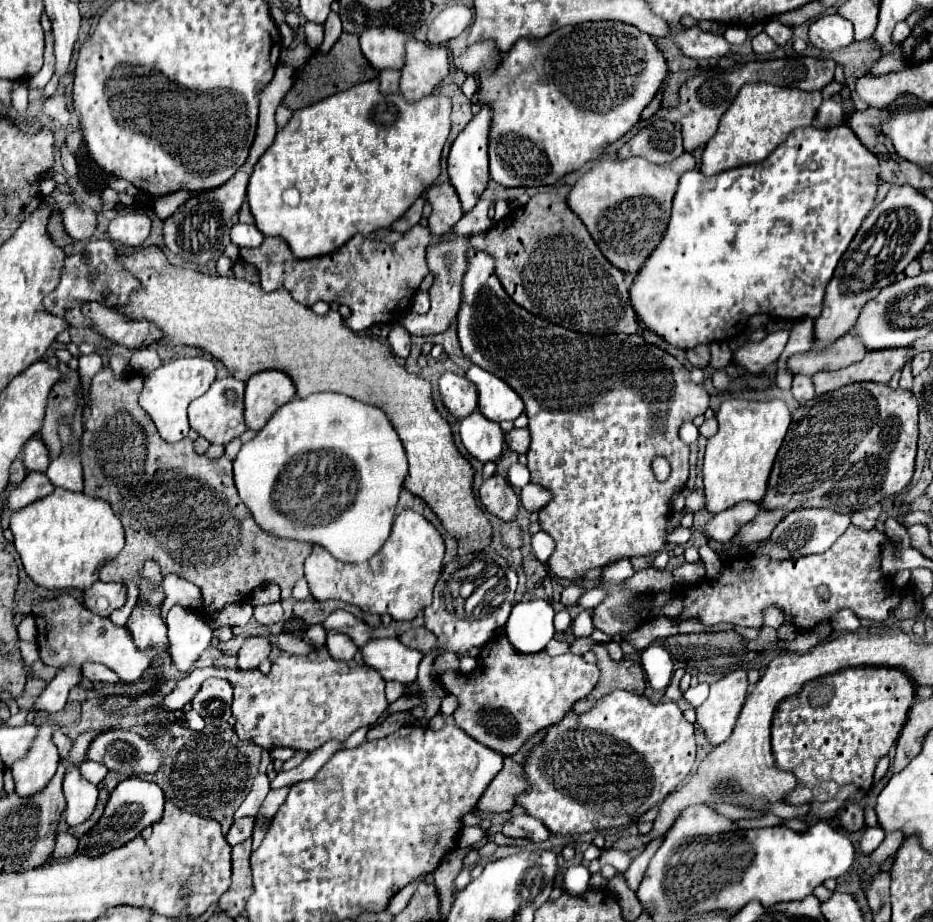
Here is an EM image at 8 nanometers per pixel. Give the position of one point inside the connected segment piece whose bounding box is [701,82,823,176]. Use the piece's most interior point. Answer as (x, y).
(761, 116)

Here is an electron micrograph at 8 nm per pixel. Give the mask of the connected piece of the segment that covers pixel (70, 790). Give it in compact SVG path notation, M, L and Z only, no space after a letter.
M69 766L69 772L63 780L63 794L67 800L67 808L63 812L63 818L67 826L79 826L89 818L89 812L95 810L95 796L97 786L83 780L77 766Z

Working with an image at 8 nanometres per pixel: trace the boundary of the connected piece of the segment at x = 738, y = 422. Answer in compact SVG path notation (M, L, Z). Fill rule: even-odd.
M725 400L715 414L719 430L709 438L705 460L703 460L703 478L705 478L705 496L707 510L711 514L723 512L725 508L751 500L759 502L765 496L767 478L777 456L779 446L787 434L791 414L783 400L759 402L755 408L745 408L745 400Z

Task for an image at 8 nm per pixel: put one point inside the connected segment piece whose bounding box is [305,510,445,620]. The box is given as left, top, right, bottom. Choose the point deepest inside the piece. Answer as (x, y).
(399, 579)

